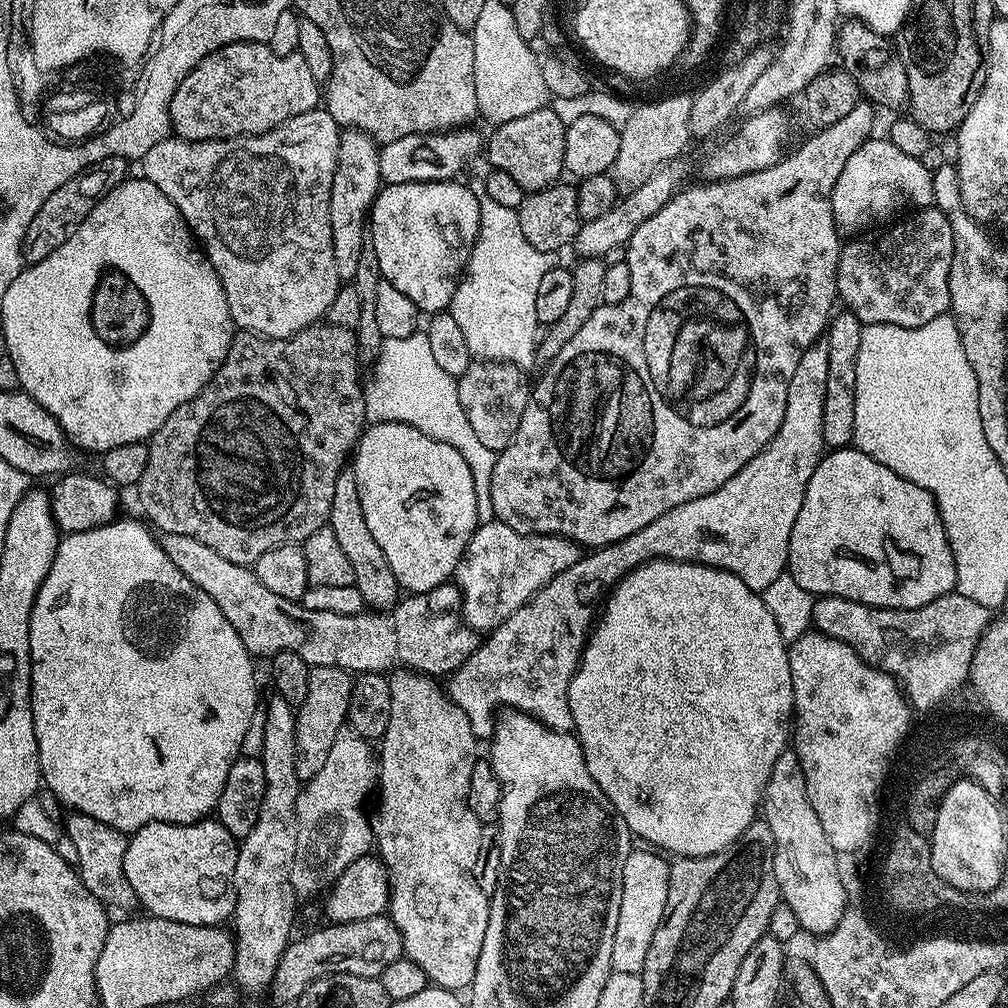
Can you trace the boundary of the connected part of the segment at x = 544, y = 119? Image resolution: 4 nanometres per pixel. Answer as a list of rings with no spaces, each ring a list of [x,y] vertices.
[[[550,107],[534,110],[533,113],[525,114],[520,118],[513,118],[508,122],[502,122],[491,129],[492,133],[486,136],[486,156],[492,163],[491,167],[498,172],[510,174],[518,186],[522,186],[525,194],[537,192],[543,188],[549,188],[552,184],[557,183],[565,175],[564,170],[564,151],[566,150],[566,134],[564,133],[566,125],[558,114]]]

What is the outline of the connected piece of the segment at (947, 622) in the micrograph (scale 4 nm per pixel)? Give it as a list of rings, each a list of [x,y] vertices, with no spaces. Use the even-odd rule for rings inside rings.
[[[955,590],[917,608],[875,608],[862,602],[850,602],[850,598],[822,596],[812,605],[812,624],[815,631],[838,642],[846,642],[846,646],[854,649],[866,663],[892,675],[913,709],[932,710],[942,696],[961,691],[967,682],[978,638],[986,630],[990,619],[988,612],[989,605],[974,602]]]

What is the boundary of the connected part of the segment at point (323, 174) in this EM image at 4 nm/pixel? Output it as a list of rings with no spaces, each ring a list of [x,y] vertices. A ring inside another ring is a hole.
[[[317,106],[306,110],[306,114],[298,114],[286,122],[282,122],[269,132],[257,136],[231,136],[225,140],[184,140],[181,136],[169,134],[162,142],[146,150],[139,161],[143,179],[154,182],[174,206],[182,214],[182,218],[192,229],[193,236],[202,245],[204,254],[214,266],[218,278],[222,282],[222,290],[226,294],[226,302],[230,306],[232,323],[237,329],[255,332],[258,336],[269,336],[277,340],[298,334],[317,322],[323,321],[328,314],[330,302],[334,302],[334,294],[342,287],[342,278],[338,274],[338,266],[334,266],[334,238],[330,230],[330,186],[334,186],[334,170],[338,166],[338,146],[340,145],[340,125],[334,122],[328,109]]]

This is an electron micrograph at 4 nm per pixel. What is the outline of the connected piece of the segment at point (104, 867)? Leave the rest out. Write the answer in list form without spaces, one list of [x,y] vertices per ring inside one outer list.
[[[81,812],[69,815],[66,824],[66,840],[72,843],[72,852],[76,855],[75,867],[80,873],[80,881],[98,898],[100,903],[112,908],[136,908],[138,901],[134,888],[124,873],[124,859],[128,849],[129,837],[123,832],[114,830],[114,826],[106,826],[106,822],[98,822]]]

